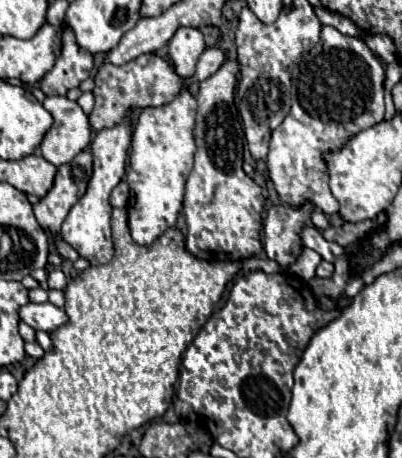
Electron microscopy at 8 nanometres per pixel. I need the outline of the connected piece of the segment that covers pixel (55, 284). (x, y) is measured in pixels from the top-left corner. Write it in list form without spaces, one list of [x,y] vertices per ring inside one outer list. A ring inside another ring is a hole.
[[[53,270],[49,274],[49,288],[51,290],[65,290],[67,288],[67,278],[61,270]]]

